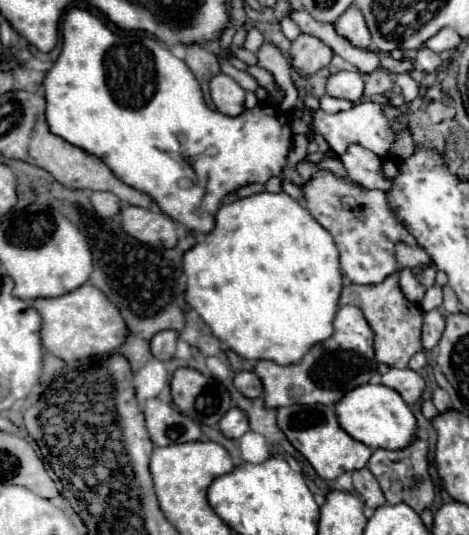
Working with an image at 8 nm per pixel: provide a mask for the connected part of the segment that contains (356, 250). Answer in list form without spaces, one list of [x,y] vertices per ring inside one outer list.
[[[328,170],[312,176],[302,190],[306,198],[304,206],[332,234],[340,252],[340,270],[354,284],[382,282],[398,268],[394,258],[394,244],[398,240],[406,244],[416,244],[408,230],[392,216],[384,190],[368,190],[358,184],[344,182]]]

